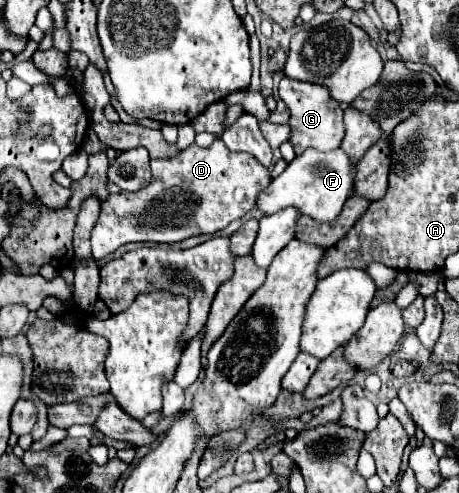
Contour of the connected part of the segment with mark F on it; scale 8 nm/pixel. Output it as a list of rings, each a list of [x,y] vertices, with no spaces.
[[[341,148],[331,152],[317,152],[307,150],[299,156],[295,156],[287,168],[271,180],[271,184],[257,194],[257,210],[263,216],[275,214],[283,208],[297,208],[299,214],[305,214],[313,218],[315,222],[333,222],[339,216],[339,210],[343,208],[343,202],[353,194],[353,168],[347,158],[347,154],[341,152]]]

